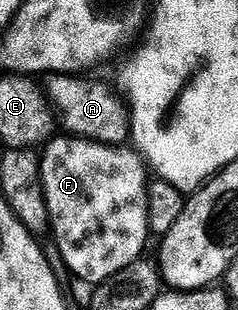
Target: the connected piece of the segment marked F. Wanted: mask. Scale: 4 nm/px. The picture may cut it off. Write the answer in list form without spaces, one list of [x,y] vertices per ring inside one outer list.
[[[52,138],[41,151],[43,192],[51,218],[49,231],[55,234],[64,265],[77,278],[98,285],[130,263],[140,262],[139,254],[149,240],[149,167],[143,155],[127,145],[59,138]]]

